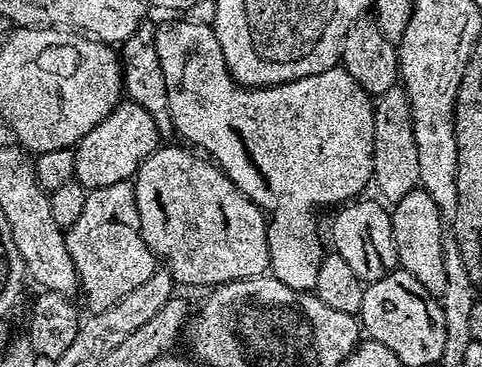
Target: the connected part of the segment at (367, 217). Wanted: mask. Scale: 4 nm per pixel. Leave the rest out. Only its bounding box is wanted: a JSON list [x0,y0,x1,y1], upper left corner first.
[332,198,399,282]

